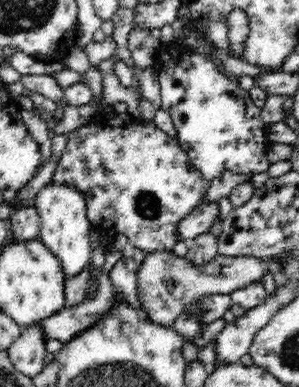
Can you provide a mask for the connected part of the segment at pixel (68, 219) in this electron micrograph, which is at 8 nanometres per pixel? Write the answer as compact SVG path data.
M50 182L38 192L34 202L41 222L38 241L58 257L66 279L80 274L84 266L91 263L90 235L93 232L84 195L74 189L74 186L54 185Z

